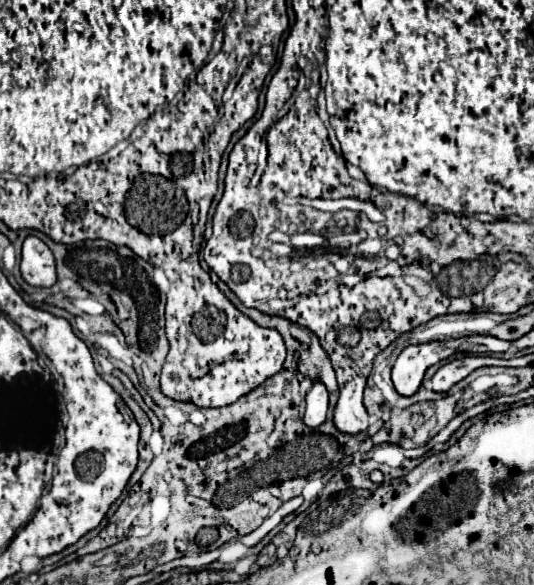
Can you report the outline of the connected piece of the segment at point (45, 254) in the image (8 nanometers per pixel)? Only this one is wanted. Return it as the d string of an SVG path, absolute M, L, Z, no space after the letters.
M28 236L22 246L20 272L24 281L35 287L52 287L56 283L54 255L34 236Z

